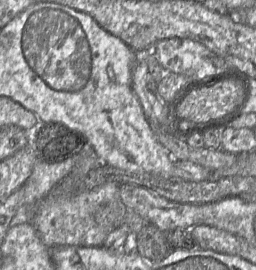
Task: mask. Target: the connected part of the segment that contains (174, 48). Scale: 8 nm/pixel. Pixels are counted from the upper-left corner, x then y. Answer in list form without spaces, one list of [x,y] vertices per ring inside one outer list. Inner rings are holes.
[[[191,39],[161,40],[152,48],[152,53],[163,71],[184,75],[194,84],[232,69],[222,57]]]

